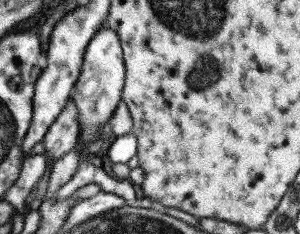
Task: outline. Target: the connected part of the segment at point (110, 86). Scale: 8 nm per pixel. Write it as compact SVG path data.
M99 28L84 49L82 66L74 83L73 93L69 97L76 105L76 118L80 127L76 145L78 152L82 153L82 148L85 152L87 143L97 141L99 125L105 123L117 107L121 100L123 84L124 63L119 38L112 29Z

